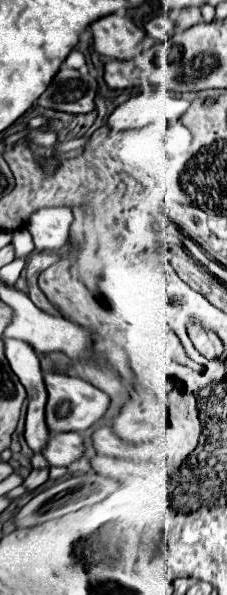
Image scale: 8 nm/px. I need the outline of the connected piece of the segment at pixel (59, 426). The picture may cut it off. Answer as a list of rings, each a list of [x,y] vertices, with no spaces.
[[[53,368],[45,374],[45,386],[49,392],[47,424],[49,424],[51,432],[69,432],[69,430],[83,432],[89,426],[93,426],[109,408],[109,396],[105,392],[101,392],[99,388],[91,386],[89,382],[85,382],[81,378],[65,376],[57,368]]]

